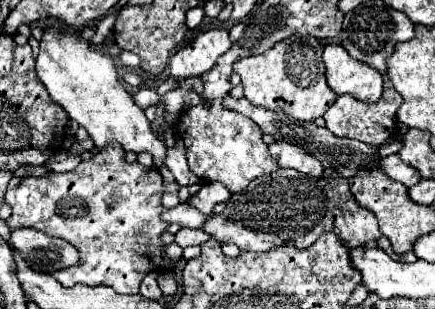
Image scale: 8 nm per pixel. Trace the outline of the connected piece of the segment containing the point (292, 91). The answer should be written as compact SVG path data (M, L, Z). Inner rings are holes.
M289 36L259 56L247 56L237 60L233 64L233 72L241 76L245 98L251 104L311 122L323 116L337 98L337 94L327 86L321 52L321 40L311 36Z

